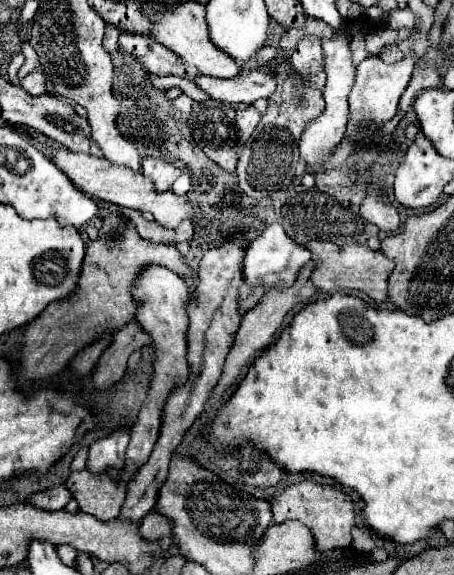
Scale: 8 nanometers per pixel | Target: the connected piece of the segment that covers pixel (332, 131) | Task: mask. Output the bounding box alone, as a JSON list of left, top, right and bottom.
[300,33,356,165]

